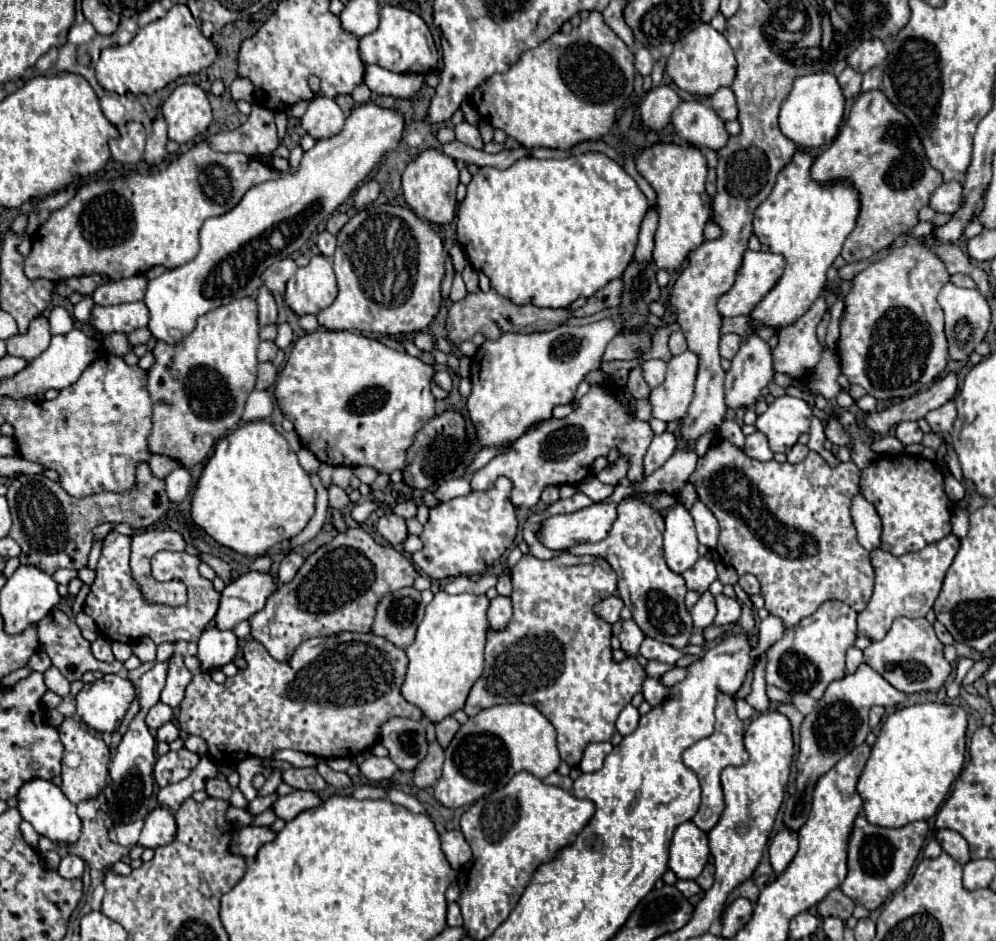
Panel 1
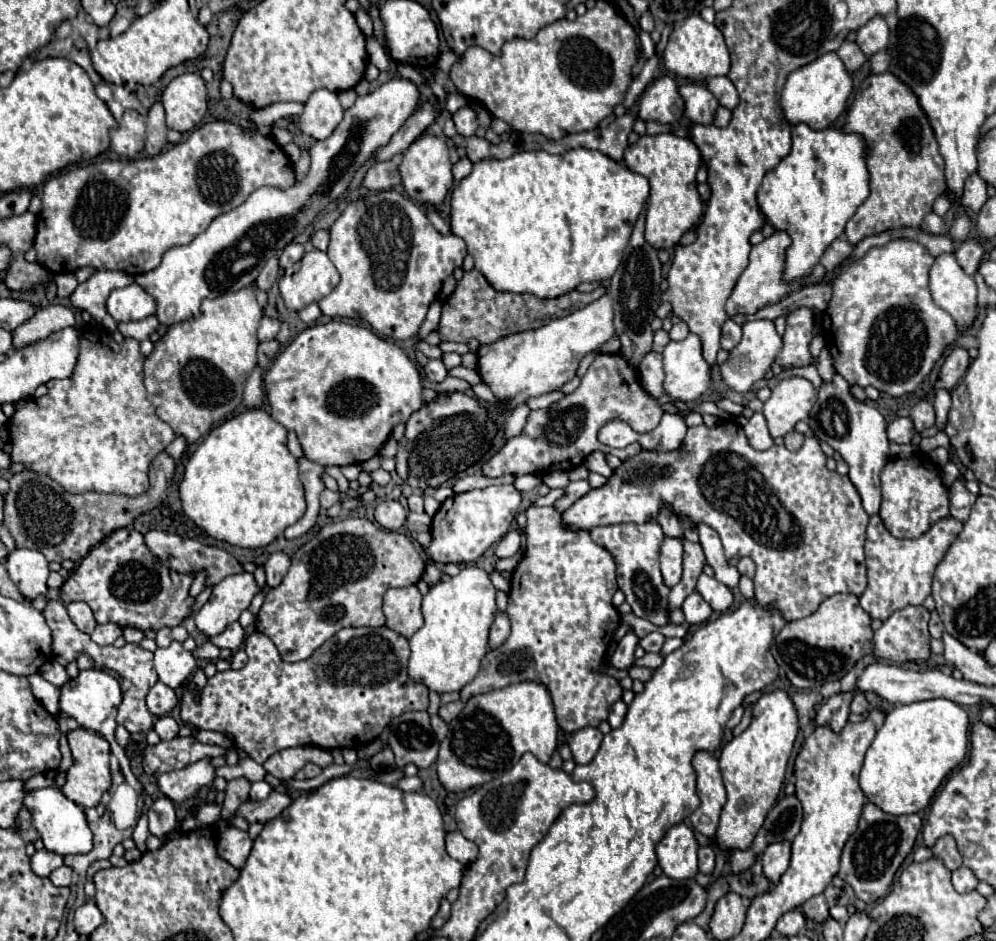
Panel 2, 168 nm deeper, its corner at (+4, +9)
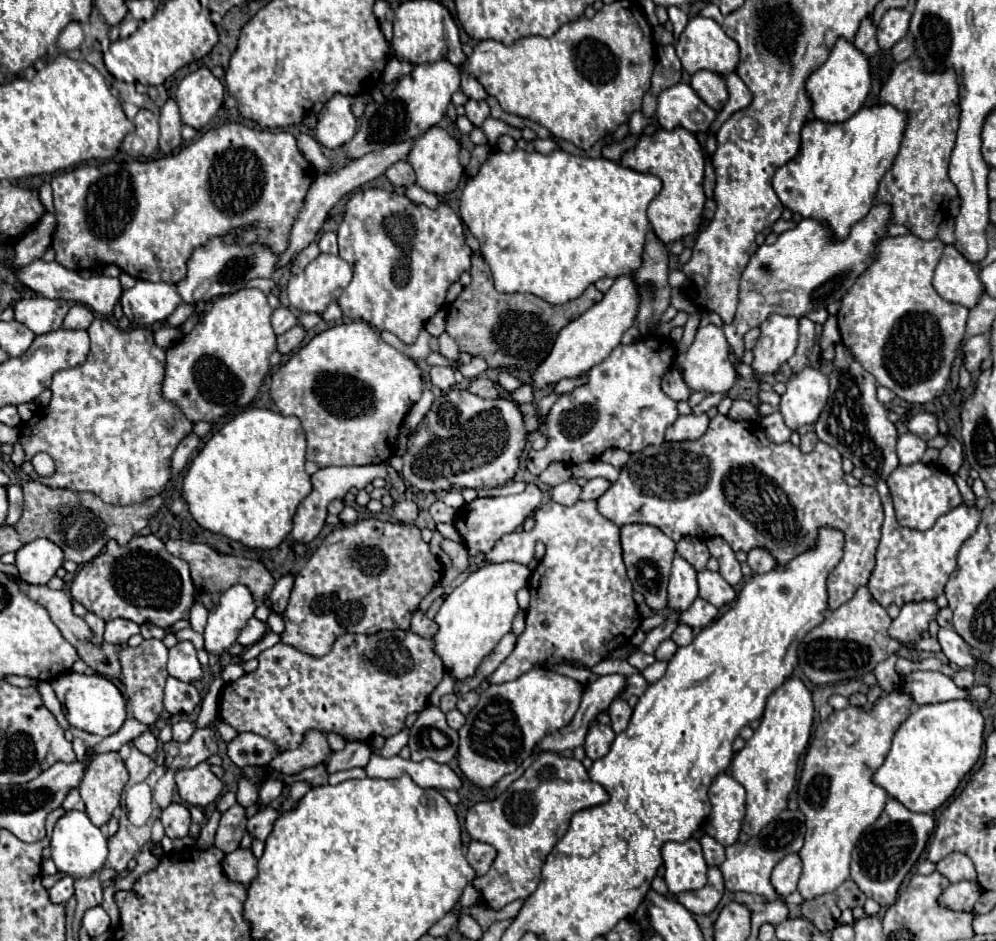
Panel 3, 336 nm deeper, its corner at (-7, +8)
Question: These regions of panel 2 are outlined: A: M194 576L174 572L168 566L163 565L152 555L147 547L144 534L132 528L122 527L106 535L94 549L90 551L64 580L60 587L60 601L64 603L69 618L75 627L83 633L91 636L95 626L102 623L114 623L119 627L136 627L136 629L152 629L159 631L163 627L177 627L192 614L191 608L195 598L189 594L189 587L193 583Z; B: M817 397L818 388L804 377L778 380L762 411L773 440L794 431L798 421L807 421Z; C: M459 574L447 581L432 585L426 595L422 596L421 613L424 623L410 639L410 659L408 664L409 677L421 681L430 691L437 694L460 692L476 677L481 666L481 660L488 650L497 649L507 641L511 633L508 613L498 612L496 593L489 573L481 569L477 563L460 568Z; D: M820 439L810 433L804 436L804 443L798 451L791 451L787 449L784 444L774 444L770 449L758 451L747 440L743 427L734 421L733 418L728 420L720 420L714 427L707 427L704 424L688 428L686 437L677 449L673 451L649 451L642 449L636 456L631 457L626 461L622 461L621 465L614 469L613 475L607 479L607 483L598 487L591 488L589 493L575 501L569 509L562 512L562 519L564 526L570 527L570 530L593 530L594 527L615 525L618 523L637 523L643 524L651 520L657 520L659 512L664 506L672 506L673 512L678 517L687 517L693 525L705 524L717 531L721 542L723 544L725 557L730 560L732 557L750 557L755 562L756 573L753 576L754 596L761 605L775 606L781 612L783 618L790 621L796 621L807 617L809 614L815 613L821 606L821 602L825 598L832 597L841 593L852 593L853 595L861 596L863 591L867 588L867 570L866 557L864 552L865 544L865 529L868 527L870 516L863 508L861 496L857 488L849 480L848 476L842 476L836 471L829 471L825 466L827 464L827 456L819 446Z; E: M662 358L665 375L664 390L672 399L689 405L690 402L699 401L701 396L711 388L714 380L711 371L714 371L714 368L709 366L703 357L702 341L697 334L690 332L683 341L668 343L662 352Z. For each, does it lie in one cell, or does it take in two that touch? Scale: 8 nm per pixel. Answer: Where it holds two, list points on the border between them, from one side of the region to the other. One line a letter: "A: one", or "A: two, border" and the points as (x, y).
A: two, border (66, 606), (72, 601), (82, 600), (90, 608), (94, 619), (98, 623)
B: one
C: two, border (498, 612), (493, 617), (488, 631), (487, 646), (489, 648)
D: one
E: one

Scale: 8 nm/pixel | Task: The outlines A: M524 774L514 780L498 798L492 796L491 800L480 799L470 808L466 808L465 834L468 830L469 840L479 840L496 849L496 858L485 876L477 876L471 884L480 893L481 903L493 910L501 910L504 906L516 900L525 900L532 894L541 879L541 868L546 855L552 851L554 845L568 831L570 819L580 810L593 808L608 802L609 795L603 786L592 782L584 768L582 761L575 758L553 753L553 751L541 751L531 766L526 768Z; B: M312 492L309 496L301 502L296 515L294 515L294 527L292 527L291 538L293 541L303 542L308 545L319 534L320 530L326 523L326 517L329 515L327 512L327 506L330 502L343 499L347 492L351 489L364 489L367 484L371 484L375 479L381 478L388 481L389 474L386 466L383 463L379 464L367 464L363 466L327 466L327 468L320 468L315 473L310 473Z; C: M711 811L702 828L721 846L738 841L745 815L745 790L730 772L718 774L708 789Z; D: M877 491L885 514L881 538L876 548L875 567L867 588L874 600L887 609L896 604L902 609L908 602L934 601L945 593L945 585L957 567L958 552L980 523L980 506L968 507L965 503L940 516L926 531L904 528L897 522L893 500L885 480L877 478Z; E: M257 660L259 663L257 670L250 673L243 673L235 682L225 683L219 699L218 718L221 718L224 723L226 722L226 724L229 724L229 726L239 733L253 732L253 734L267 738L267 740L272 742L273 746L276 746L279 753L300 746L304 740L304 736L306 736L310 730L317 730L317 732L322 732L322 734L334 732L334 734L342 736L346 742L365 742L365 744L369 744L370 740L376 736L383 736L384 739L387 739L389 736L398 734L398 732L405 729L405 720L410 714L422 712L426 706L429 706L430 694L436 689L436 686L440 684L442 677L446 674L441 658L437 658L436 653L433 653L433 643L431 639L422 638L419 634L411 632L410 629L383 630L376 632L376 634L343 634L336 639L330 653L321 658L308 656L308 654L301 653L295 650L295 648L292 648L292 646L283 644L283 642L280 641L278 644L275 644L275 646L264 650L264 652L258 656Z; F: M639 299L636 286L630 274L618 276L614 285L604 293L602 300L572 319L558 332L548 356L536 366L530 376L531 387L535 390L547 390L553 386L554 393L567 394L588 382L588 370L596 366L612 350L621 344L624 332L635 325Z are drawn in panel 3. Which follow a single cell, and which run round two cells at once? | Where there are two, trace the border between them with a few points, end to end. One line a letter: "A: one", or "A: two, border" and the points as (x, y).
A: one
B: one
C: one
D: one
E: one
F: two, border (586, 373), (584, 372), (573, 377), (563, 377), (553, 386)

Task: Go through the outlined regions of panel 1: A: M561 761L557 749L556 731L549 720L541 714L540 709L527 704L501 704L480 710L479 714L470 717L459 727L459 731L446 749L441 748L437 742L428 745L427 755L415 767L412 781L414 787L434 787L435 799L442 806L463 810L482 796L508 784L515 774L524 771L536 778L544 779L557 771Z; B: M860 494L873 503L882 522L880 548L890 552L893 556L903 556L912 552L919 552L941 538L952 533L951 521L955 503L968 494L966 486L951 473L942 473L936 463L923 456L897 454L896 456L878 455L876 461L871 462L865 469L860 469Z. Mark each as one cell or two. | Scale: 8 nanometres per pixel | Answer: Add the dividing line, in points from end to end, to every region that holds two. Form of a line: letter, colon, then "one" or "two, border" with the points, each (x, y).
A: two, border (444, 749), (441, 775), (433, 784), (434, 786)
B: two, border (945, 474), (943, 476), (943, 489), (954, 503)

